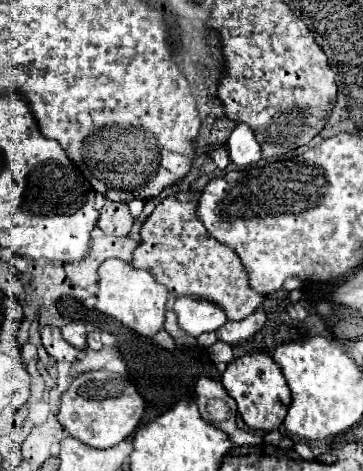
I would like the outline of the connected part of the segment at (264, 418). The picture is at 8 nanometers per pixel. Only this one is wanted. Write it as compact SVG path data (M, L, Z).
M254 352L254 354L246 354L242 358L232 360L228 364L226 372L222 374L222 384L224 384L226 392L236 400L238 414L244 418L244 422L254 430L266 432L265 443L282 449L293 448L293 441L278 430L278 426L282 424L282 420L288 412L288 404L290 404L288 384L280 372L280 368L276 366L276 362L272 362L268 352Z

